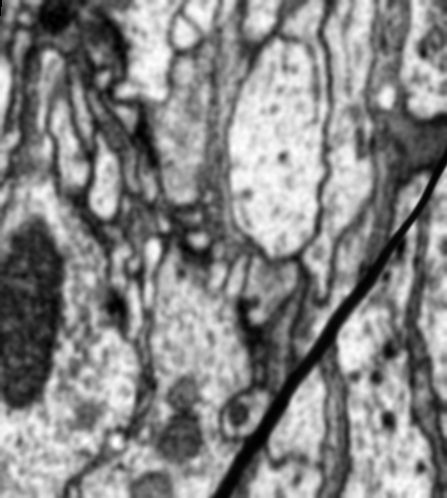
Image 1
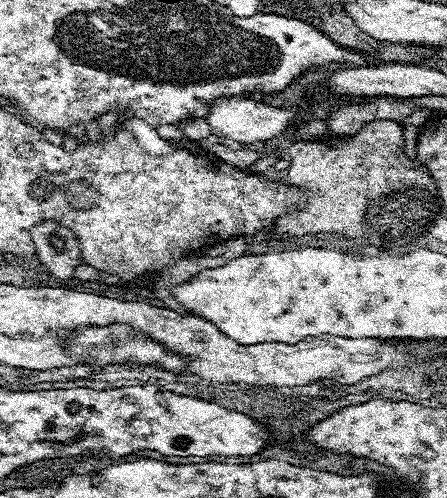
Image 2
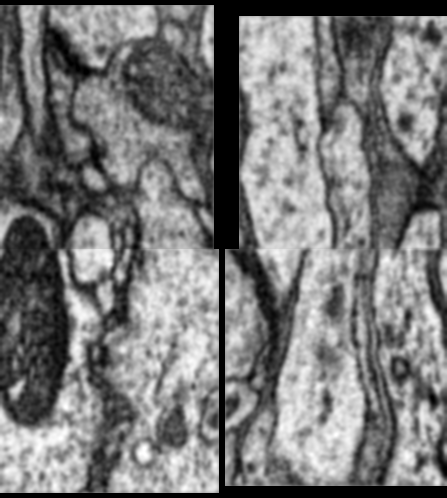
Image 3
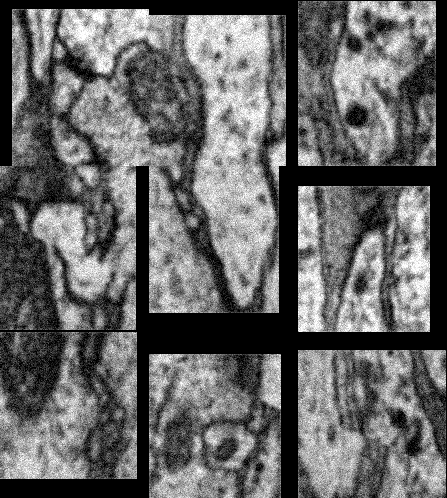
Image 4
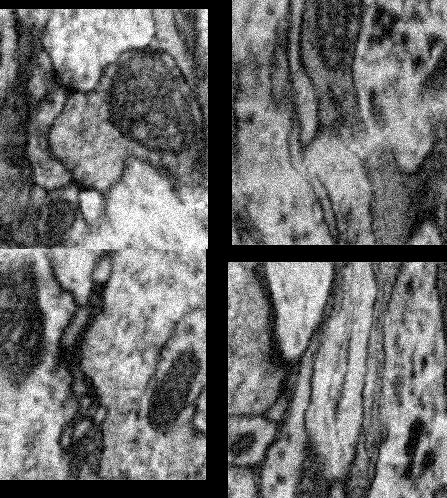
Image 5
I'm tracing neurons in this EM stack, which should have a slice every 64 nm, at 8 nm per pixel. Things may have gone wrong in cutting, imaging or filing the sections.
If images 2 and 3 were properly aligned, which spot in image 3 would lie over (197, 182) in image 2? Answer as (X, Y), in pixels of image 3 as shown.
(159, 270)

